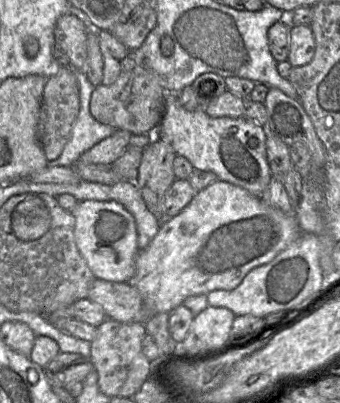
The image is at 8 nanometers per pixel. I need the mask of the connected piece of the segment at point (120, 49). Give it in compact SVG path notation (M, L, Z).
M100 31L98 39L104 61L102 84L109 86L117 80L122 62L130 51L109 31Z

